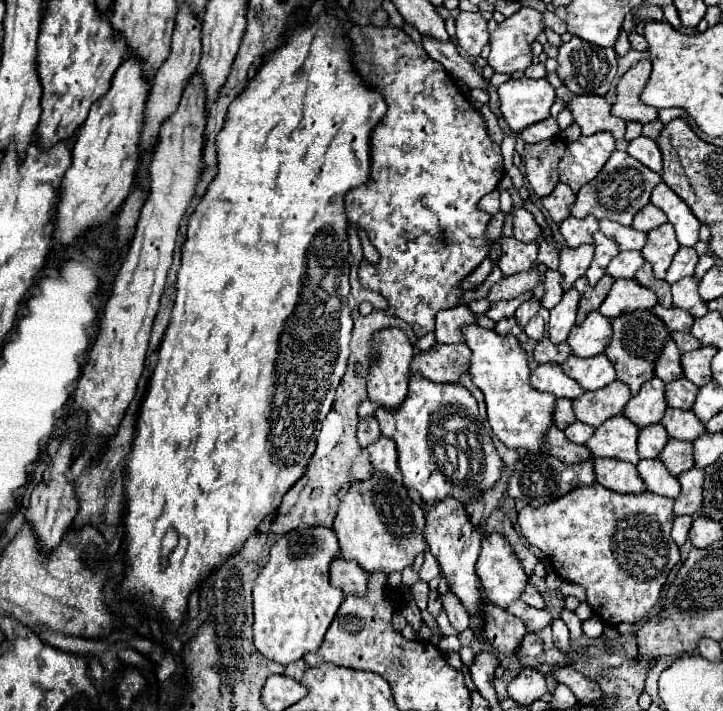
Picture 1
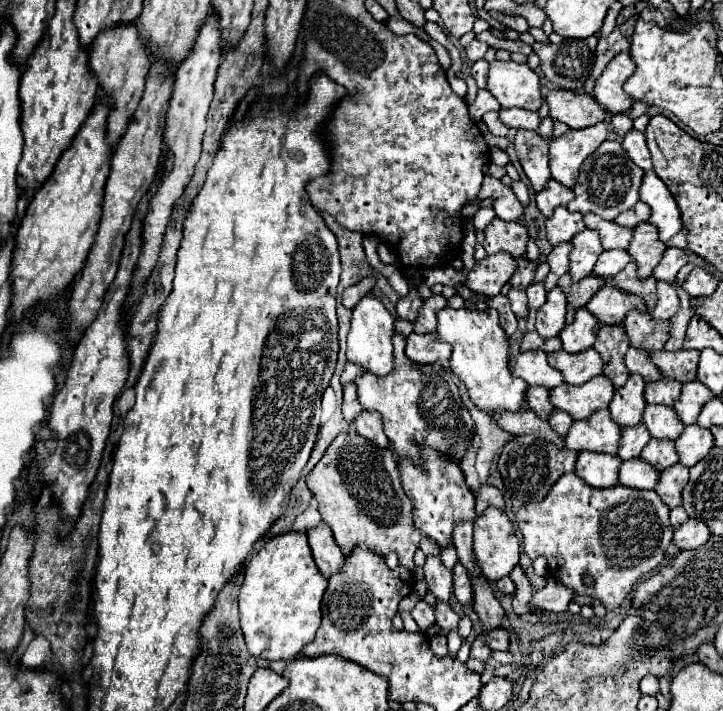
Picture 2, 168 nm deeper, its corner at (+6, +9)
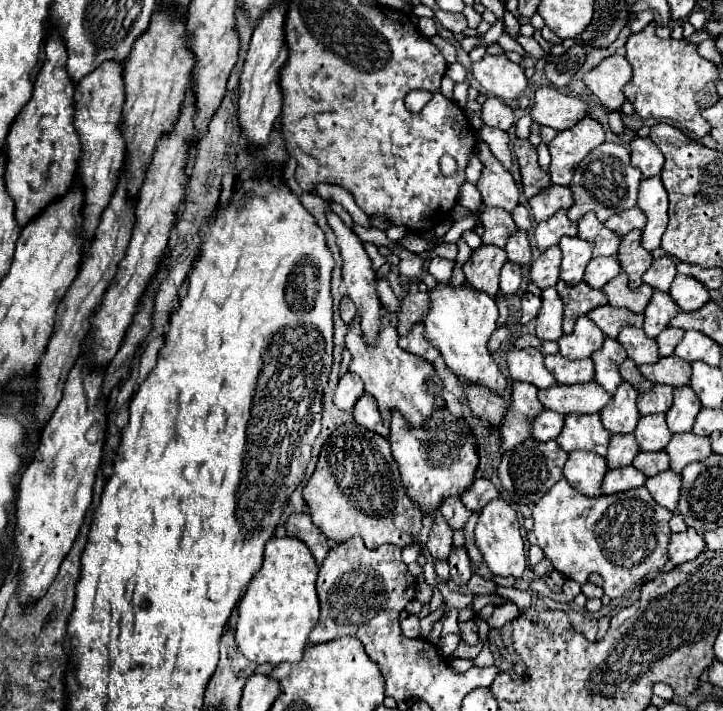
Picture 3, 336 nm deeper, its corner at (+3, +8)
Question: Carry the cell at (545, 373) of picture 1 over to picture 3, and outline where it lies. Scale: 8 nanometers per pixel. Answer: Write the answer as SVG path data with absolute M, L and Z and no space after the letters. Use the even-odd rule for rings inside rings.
M511 349L507 353L507 369L515 381L527 381L537 389L555 385L555 377L543 367L543 355L531 349Z

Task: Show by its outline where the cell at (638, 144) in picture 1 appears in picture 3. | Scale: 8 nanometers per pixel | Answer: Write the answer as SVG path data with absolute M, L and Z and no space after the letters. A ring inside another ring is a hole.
M635 137L629 149L631 149L631 165L637 167L643 173L643 177L655 177L661 173L665 157L649 137L647 139Z

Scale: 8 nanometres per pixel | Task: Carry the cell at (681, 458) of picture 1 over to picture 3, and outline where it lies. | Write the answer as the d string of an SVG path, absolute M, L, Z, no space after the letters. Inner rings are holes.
M655 451L655 453L639 453L633 459L633 467L639 469L645 477L653 477L665 469L669 469L669 459L665 451Z

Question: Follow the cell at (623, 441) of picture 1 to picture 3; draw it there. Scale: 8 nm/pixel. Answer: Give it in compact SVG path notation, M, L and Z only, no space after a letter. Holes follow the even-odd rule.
M599 413L591 415L567 415L563 431L557 437L557 445L565 451L591 451L601 457L607 455L607 443L611 433L601 425Z

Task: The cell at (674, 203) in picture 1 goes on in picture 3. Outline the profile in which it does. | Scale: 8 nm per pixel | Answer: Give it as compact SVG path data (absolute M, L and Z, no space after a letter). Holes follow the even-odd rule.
M661 177L643 179L639 185L637 207L645 213L647 225L641 233L641 247L653 251L661 245L663 231L667 229L667 191L661 183Z

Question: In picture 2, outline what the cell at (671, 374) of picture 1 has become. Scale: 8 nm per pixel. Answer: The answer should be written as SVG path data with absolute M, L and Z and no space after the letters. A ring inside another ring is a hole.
M632 346L626 354L626 366L630 372L638 372L640 376L644 376L646 382L654 382L662 378L660 370L656 370L656 364L650 358L650 352L646 350L638 350Z

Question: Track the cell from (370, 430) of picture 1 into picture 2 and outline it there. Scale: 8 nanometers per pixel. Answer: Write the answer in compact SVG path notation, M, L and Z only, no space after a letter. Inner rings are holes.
M348 382L344 384L344 404L342 404L342 414L346 418L346 422L354 422L360 414L364 412L364 408L358 402L358 394L356 394L356 384Z

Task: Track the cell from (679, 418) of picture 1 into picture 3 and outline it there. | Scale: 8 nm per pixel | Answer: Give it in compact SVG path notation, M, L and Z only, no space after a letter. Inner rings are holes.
M663 413L641 417L635 429L635 439L641 451L665 449L671 439L671 431L667 431L667 423L663 423Z

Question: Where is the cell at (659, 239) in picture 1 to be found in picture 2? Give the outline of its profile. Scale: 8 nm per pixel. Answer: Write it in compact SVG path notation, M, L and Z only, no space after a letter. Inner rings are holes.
M644 222L634 228L634 236L628 248L628 254L638 264L638 276L648 278L656 264L662 260L662 254L666 250L666 244L658 238L656 226L650 222Z

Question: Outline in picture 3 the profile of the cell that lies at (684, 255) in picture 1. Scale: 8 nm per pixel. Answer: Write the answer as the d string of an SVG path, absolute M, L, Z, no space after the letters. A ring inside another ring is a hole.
M665 255L651 263L649 271L643 275L643 283L651 285L653 289L659 289L659 291L669 291L669 285L675 279L675 275L677 275L675 261L669 255Z

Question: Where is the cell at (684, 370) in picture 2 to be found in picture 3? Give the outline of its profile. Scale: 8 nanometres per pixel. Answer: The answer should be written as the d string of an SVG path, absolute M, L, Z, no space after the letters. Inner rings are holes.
M677 355L663 357L655 365L643 365L639 367L639 373L649 379L651 383L671 385L671 387L683 387L689 383L691 377L691 363L685 359L679 359Z

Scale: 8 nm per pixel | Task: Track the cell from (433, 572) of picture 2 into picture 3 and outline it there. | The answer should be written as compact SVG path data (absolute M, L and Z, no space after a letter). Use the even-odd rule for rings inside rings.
M435 515L433 527L427 539L427 549L435 559L447 559L451 551L451 537L453 537L453 529L447 525L447 521L441 515Z

